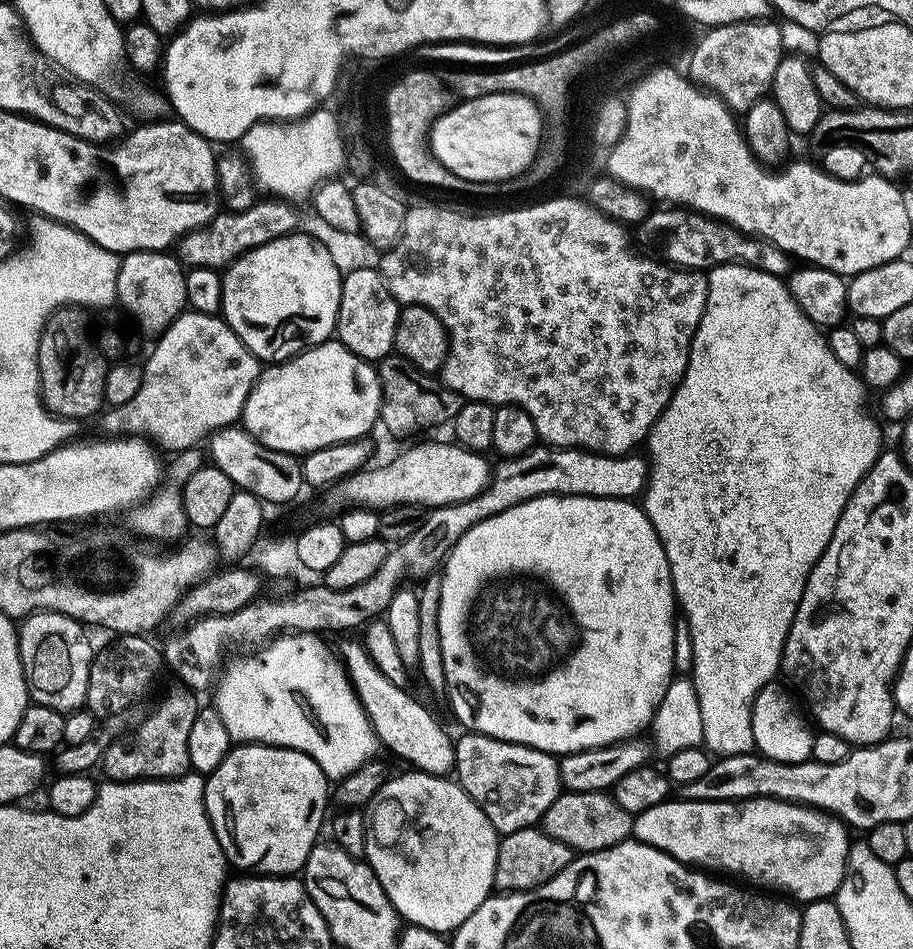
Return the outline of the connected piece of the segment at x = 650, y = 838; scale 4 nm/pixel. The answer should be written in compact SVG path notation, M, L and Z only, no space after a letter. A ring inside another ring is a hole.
M763 794L740 800L669 798L663 804L650 806L645 812L635 813L632 822L632 836L635 839L670 854L682 864L699 866L716 874L729 872L732 876L741 876L757 889L783 894L796 902L835 897L844 880L844 869L848 866L850 839L847 831L849 829L844 821L831 811Z

